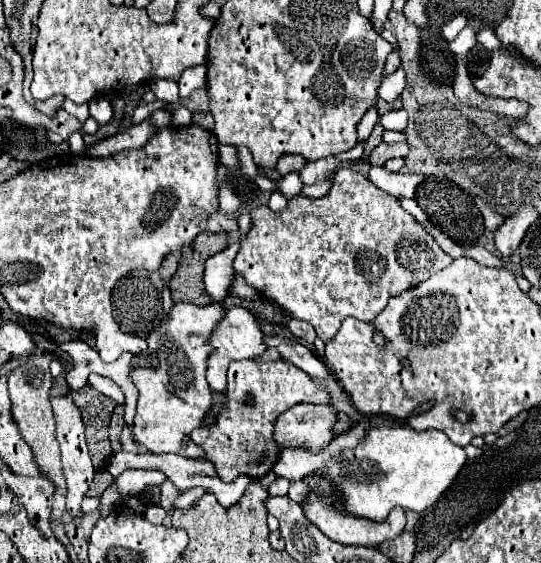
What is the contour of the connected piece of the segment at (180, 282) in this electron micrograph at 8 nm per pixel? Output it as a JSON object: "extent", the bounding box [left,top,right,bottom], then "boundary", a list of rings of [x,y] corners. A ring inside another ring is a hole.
{"extent":[168,231,228,305],"boundary":[[[202,231],[192,245],[182,249],[182,259],[178,265],[178,271],[168,281],[172,299],[182,303],[196,303],[196,305],[208,305],[210,297],[204,291],[202,275],[204,275],[204,261],[222,251],[228,245],[226,233],[212,235],[210,231]]]}

